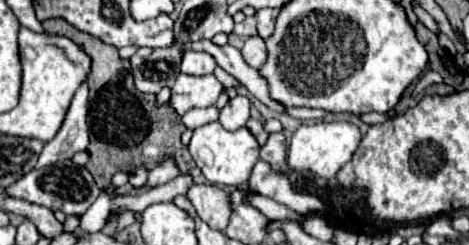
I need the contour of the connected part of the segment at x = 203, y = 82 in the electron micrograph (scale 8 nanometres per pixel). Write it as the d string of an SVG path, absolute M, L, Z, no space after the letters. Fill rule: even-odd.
M179 74L173 86L171 106L179 116L183 116L191 108L213 106L223 92L225 92L223 84L213 74L209 76Z

